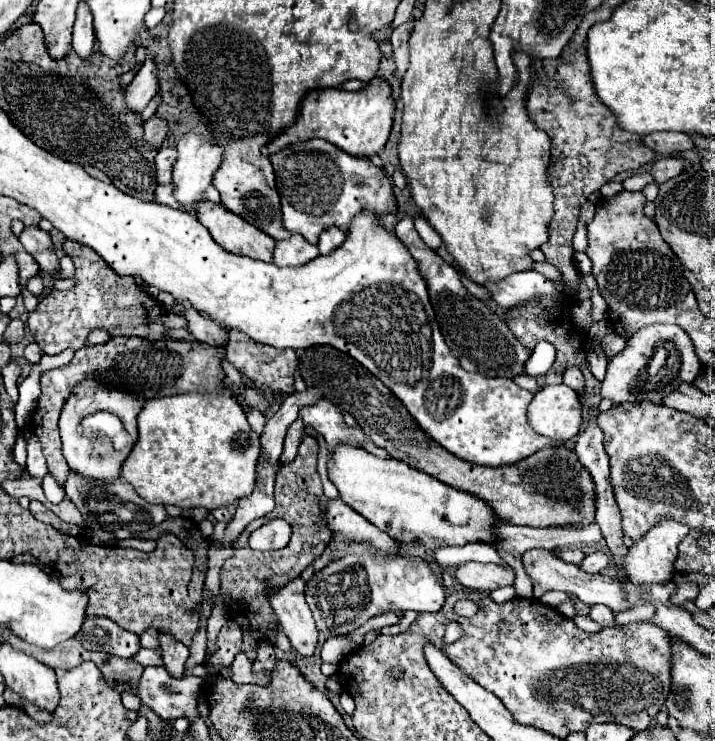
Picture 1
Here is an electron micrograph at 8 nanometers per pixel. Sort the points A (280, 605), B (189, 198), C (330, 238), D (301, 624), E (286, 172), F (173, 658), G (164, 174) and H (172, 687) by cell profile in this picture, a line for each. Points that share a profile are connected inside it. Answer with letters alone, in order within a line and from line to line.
A D
B
C
E
F
G
H

